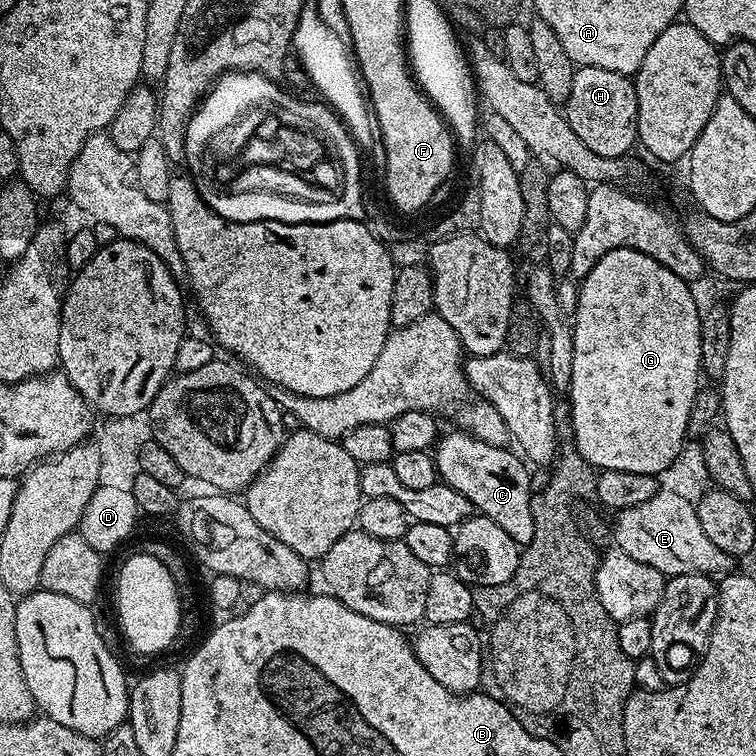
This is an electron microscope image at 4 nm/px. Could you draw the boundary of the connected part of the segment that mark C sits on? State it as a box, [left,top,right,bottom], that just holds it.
[434,430,534,544]

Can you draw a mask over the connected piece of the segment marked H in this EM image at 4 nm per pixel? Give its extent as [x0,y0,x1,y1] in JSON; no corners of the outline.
[566,67,638,158]

